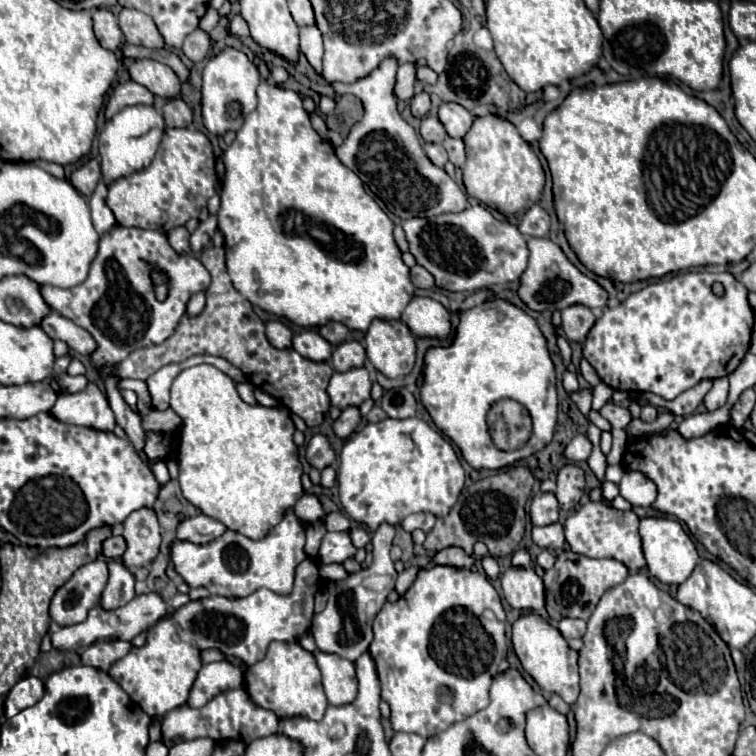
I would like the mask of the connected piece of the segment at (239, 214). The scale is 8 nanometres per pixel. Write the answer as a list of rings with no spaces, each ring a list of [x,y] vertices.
[[[262,80],[256,94],[258,94],[258,106],[254,108],[254,112],[250,112],[250,116],[246,116],[246,120],[244,120],[242,128],[238,130],[234,142],[222,154],[224,180],[222,180],[222,188],[220,188],[222,204],[220,204],[220,210],[218,210],[218,228],[224,234],[226,268],[228,268],[228,276],[232,280],[234,288],[242,296],[246,296],[246,300],[250,300],[252,306],[258,306],[258,308],[270,312],[272,316],[286,318],[292,324],[302,326],[302,328],[320,328],[326,322],[342,322],[350,330],[366,332],[370,322],[376,320],[376,318],[380,318],[380,320],[400,320],[400,314],[404,312],[406,304],[414,298],[414,286],[412,286],[412,280],[410,280],[410,268],[404,264],[402,252],[396,246],[394,236],[392,236],[394,222],[384,214],[384,210],[376,204],[376,200],[372,200],[366,194],[362,180],[338,160],[332,144],[312,128],[310,116],[304,110],[302,98],[296,92],[282,90],[280,86]]]

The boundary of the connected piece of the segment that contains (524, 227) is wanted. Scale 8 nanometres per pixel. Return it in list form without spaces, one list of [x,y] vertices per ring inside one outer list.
[[[534,204],[528,212],[522,214],[518,230],[524,236],[546,236],[550,230],[550,216],[544,212],[544,208]]]

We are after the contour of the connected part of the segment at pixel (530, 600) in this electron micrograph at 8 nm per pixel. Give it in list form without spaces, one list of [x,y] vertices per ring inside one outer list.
[[[508,568],[502,574],[502,590],[512,608],[530,612],[544,608],[544,584],[532,568]]]

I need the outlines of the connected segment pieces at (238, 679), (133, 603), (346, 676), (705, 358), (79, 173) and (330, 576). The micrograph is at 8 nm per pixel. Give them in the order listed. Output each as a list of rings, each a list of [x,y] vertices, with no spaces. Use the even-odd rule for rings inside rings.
[[[230,662],[204,664],[192,684],[192,690],[188,696],[188,706],[202,708],[218,692],[238,688],[242,684],[244,684],[244,678],[242,678],[242,672],[238,666],[232,666]]]
[[[154,592],[136,596],[126,606],[116,608],[116,610],[104,610],[104,608],[96,606],[88,612],[88,618],[84,622],[74,624],[74,626],[64,626],[58,632],[54,632],[52,646],[56,650],[80,650],[80,648],[88,648],[92,642],[98,642],[98,640],[132,640],[134,636],[152,628],[158,620],[162,620],[166,616],[168,616],[168,606]]]
[[[316,650],[314,656],[322,672],[322,684],[324,684],[328,702],[332,706],[352,704],[358,692],[358,678],[356,678],[354,662],[334,656],[334,654],[320,652],[320,650]]]
[[[686,272],[650,284],[630,294],[624,304],[606,308],[582,350],[610,388],[654,392],[674,400],[704,378],[714,380],[734,372],[750,348],[752,326],[754,310],[748,304],[748,290],[730,272]],[[714,282],[722,282],[724,296],[712,292]]]
[[[88,160],[70,176],[70,182],[74,184],[74,188],[84,196],[90,196],[94,192],[98,180],[100,180],[100,164],[96,160]]]
[[[318,564],[318,568],[320,568],[320,576],[324,580],[330,580],[330,582],[344,580],[348,576],[346,570],[342,568],[342,564]]]

